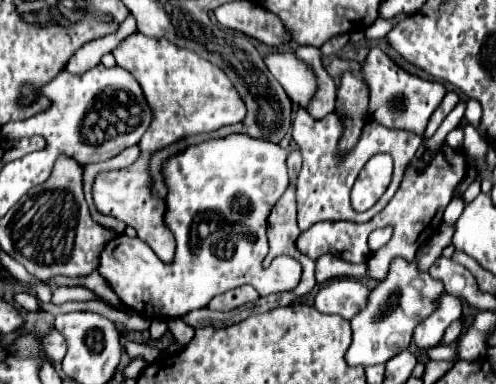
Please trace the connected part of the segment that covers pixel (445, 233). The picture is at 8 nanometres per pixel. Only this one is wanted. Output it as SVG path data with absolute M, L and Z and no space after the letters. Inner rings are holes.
M441 224L441 230L439 230L427 244L423 244L423 248L419 248L417 256L419 256L419 266L421 266L423 270L427 270L427 268L441 256L441 250L451 244L453 232L455 232L455 226Z

